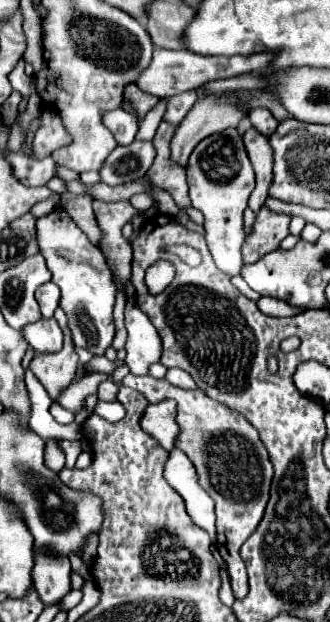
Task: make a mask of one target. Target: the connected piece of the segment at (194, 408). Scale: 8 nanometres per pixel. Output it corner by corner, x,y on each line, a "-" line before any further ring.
131,373
121,381
121,385
133,387
135,391
143,393
149,401
177,401
177,421
181,427
177,447
187,453
187,457
197,469
199,483
215,501
219,553
227,563
233,595
235,599
241,599
243,595
247,595
249,583
239,549
253,535
259,521
263,519
273,481
273,463
257,429
239,411
227,409
227,405
209,399
201,389
187,391
171,385
167,379
155,379
149,375
135,377

